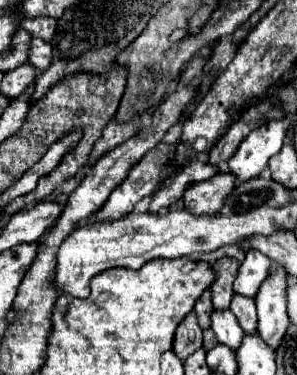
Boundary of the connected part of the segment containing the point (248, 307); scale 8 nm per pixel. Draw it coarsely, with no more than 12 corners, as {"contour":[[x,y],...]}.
{"contour":[[233,294],[231,312],[245,332],[257,328],[255,300]]}

